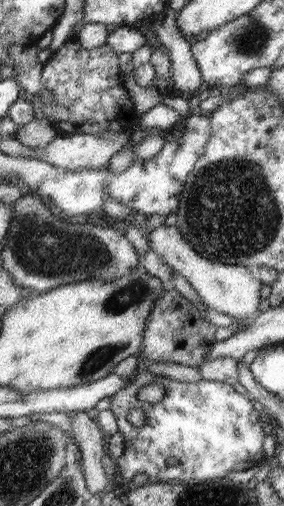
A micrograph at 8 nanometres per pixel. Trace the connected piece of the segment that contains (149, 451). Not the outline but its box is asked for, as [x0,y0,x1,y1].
[111,369,265,483]

